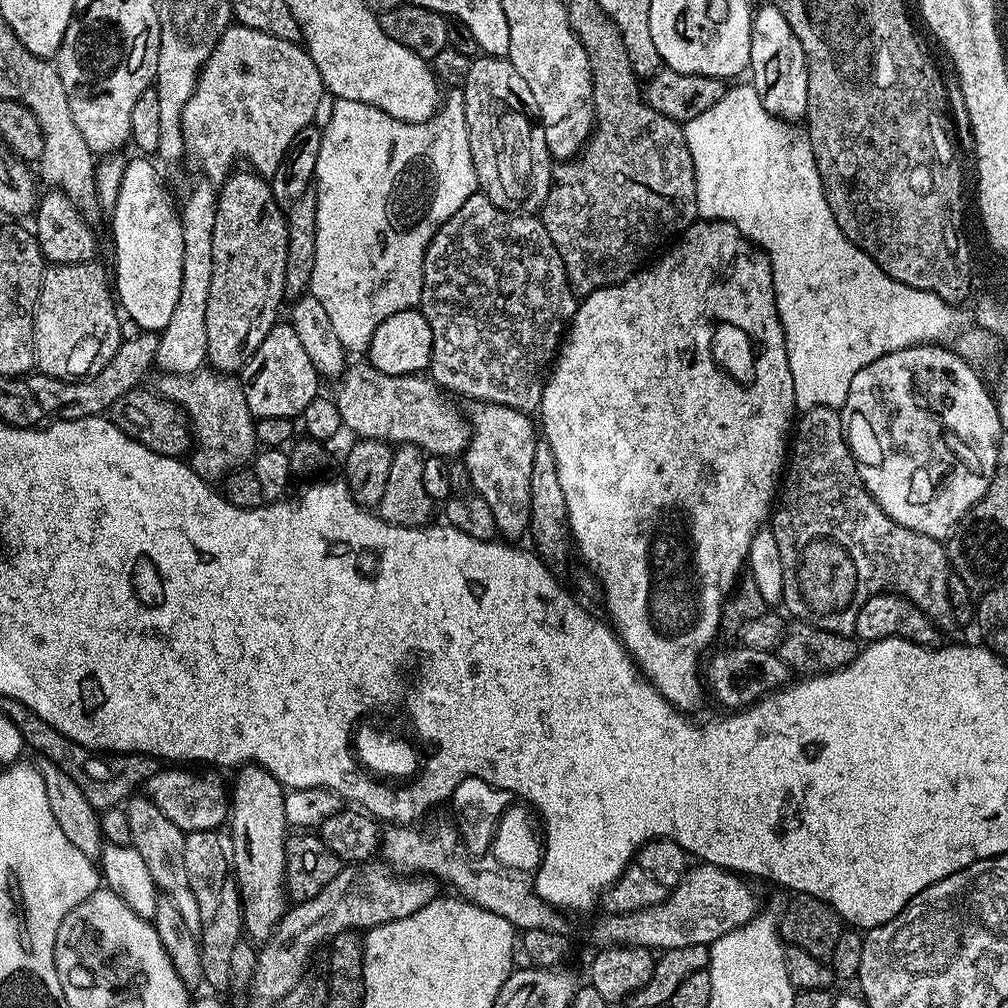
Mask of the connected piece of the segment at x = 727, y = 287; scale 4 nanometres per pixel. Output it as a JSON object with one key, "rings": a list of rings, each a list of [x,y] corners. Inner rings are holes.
{"rings":[[[701,219],[699,222],[691,224],[664,254],[665,256],[653,268],[645,267],[643,270],[629,276],[627,280],[623,280],[620,284],[612,284],[608,288],[599,288],[597,292],[589,292],[579,301],[576,314],[570,321],[570,331],[563,337],[562,343],[554,357],[554,363],[551,365],[550,375],[547,377],[544,385],[544,393],[540,399],[538,409],[538,424],[542,429],[543,439],[547,440],[548,445],[554,450],[554,462],[558,466],[558,482],[562,482],[562,490],[566,494],[568,528],[572,532],[572,539],[578,552],[580,548],[581,558],[588,563],[585,564],[587,571],[591,572],[600,581],[602,601],[604,600],[609,614],[612,615],[612,620],[610,619],[611,627],[614,629],[616,635],[619,636],[622,643],[624,643],[624,649],[635,660],[637,668],[644,673],[644,678],[651,682],[672,703],[673,708],[688,714],[693,711],[691,708],[696,708],[700,704],[700,688],[702,692],[702,657],[713,647],[711,644],[712,639],[716,636],[716,631],[718,633],[721,631],[724,605],[732,589],[738,583],[738,577],[741,575],[739,572],[742,572],[742,569],[745,567],[748,551],[750,550],[750,542],[754,538],[756,531],[769,519],[770,507],[768,508],[768,503],[771,500],[773,503],[774,497],[778,492],[778,485],[782,480],[782,473],[786,468],[786,445],[790,440],[790,425],[793,423],[797,406],[796,395],[794,394],[794,382],[790,374],[790,362],[786,354],[784,328],[780,325],[780,315],[776,309],[776,291],[774,290],[774,282],[772,281],[772,263],[768,261],[768,255],[761,248],[756,247],[751,240],[746,239],[730,222],[706,219]]]}

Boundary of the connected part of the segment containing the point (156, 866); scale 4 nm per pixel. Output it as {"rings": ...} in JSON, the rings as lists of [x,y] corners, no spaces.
{"rings":[[[136,794],[127,801],[124,808],[126,818],[130,818],[130,838],[132,847],[142,854],[147,868],[150,869],[150,878],[154,878],[157,889],[174,902],[174,907],[182,914],[187,929],[195,934],[204,929],[205,920],[198,914],[198,901],[194,899],[194,890],[190,890],[190,878],[186,874],[186,854],[184,853],[184,833],[181,828],[174,826],[158,806],[148,799],[147,795]]]}

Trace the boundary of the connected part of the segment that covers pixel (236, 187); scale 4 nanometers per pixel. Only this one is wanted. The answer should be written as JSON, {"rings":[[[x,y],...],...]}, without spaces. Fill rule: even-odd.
{"rings":[[[233,170],[219,185],[214,214],[214,274],[210,278],[210,298],[206,298],[207,363],[221,374],[236,374],[262,346],[262,338],[278,323],[280,303],[286,300],[286,242],[288,217],[278,206],[271,183],[251,170]]]}

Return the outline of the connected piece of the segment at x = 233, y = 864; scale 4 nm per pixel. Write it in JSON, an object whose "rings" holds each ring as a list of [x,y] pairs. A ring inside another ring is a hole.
{"rings":[[[245,764],[235,773],[236,785],[232,788],[232,840],[230,836],[230,868],[234,879],[240,887],[240,897],[244,907],[244,930],[247,939],[252,942],[265,942],[272,937],[276,923],[286,911],[286,889],[284,887],[284,867],[286,854],[284,841],[290,835],[286,822],[286,806],[284,805],[284,785],[258,764]]]}

